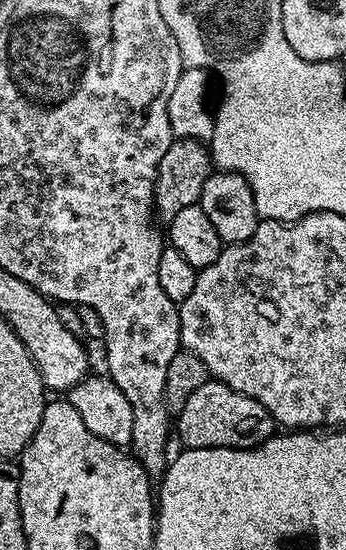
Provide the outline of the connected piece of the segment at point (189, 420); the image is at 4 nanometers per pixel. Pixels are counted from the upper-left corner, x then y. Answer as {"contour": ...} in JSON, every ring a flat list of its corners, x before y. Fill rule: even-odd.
{"contour":[[213,378,206,381,200,390,195,390,188,402,176,414,176,436,187,448,254,448,275,435,274,419,248,394,232,390]]}

